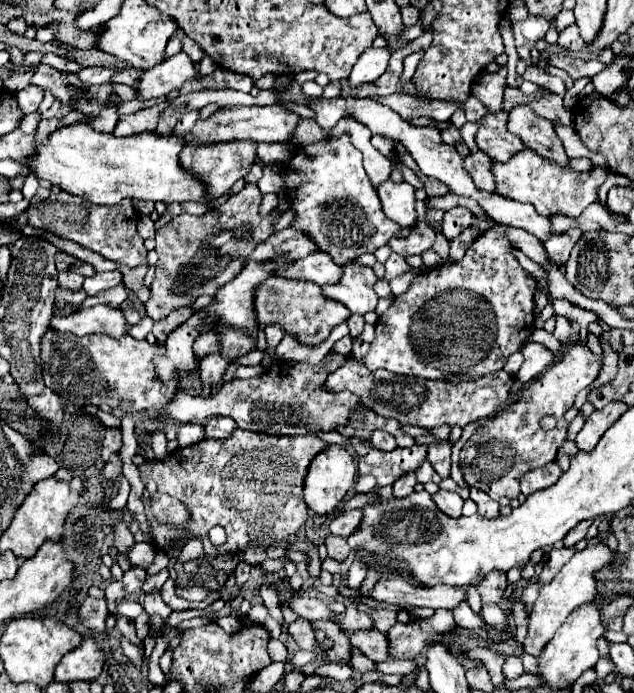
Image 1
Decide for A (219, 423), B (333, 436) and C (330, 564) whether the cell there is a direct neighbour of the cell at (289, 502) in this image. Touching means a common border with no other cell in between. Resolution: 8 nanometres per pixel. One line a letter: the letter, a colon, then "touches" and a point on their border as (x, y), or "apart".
A: touches (220, 439)
B: touches (320, 438)
C: apart

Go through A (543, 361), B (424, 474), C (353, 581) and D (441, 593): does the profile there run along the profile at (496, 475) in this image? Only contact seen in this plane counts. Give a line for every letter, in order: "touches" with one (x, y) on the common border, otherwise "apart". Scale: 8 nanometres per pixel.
A: touches (542, 373)
B: apart
C: apart
D: apart

